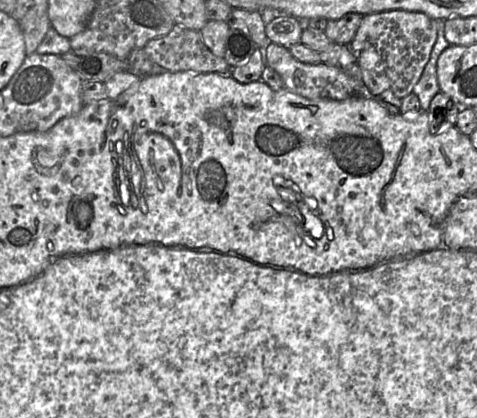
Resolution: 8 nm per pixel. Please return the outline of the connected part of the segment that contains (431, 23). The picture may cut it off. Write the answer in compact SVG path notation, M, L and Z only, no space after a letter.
M396 9L364 15L349 45L361 69L364 92L369 96L378 96L384 91L392 91L400 99L410 94L429 61L436 39L436 21L423 12Z

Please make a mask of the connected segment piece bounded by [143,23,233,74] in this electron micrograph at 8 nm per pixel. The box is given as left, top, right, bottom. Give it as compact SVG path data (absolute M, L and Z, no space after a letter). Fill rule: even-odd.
M176 23L167 35L148 41L143 50L150 60L169 72L230 74L233 68L224 57L215 56L207 48L199 31Z

